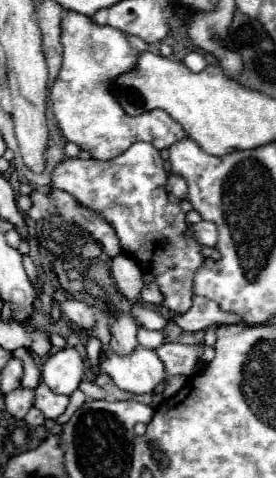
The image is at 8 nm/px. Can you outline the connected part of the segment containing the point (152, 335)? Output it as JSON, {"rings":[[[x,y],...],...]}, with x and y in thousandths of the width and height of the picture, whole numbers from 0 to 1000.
{"rings":[[[522,682],[500,686],[500,720],[522,724],[522,728],[543,728],[543,732],[565,732],[587,715],[594,715],[594,695],[587,690],[536,690]]]}

